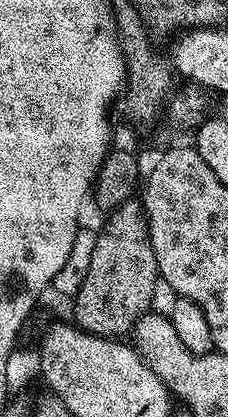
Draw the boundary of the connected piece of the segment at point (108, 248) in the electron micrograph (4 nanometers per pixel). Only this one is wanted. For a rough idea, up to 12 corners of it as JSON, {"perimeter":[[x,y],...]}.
{"perimeter":[[132,201],[106,216],[74,326],[127,337],[148,314],[159,266]]}

